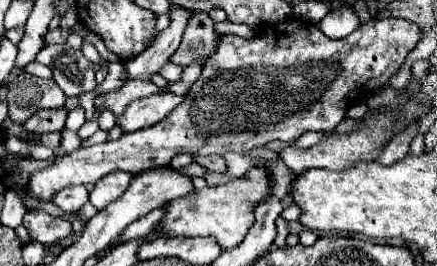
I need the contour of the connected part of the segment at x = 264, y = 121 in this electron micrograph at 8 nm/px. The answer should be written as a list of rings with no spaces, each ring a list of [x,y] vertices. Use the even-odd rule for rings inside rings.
[[[291,19],[273,27],[263,29],[253,39],[241,39],[233,35],[223,35],[221,45],[215,55],[211,55],[201,71],[201,77],[193,83],[185,101],[171,111],[161,123],[139,129],[135,133],[127,133],[117,141],[105,141],[93,147],[81,147],[75,153],[57,157],[51,165],[35,171],[27,183],[25,199],[37,201],[53,201],[55,193],[71,187],[71,185],[95,185],[107,173],[127,171],[141,173],[149,167],[169,165],[173,155],[189,153],[189,155],[225,155],[229,151],[247,153],[255,147],[263,147],[269,141],[297,141],[307,131],[331,131],[335,129],[351,101],[359,97],[367,97],[367,91],[375,91],[379,87],[389,85],[389,79],[403,65],[407,53],[419,43],[421,31],[415,23],[405,19],[371,19],[361,25],[355,33],[345,37],[343,41],[331,41],[325,37],[317,25],[303,23],[299,19]]]

